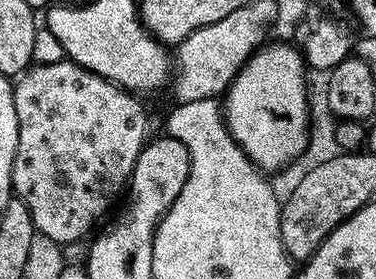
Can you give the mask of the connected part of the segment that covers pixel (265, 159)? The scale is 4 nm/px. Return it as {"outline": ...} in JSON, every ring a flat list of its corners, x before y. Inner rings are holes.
{"outline":[[265,43,263,46,257,48,257,50,249,57,245,64,240,68,240,72,233,78,231,84,228,86,226,95,223,97,224,101,224,113,222,113,222,119,225,124,228,125,228,132,236,139,236,144,240,147,249,160,265,174,273,174,284,168,288,164,293,164,295,160,303,154,303,151,307,149,308,136,309,136,309,113,308,113,308,96,306,81,306,65,304,63,304,57,299,48,288,44,270,44]]}

